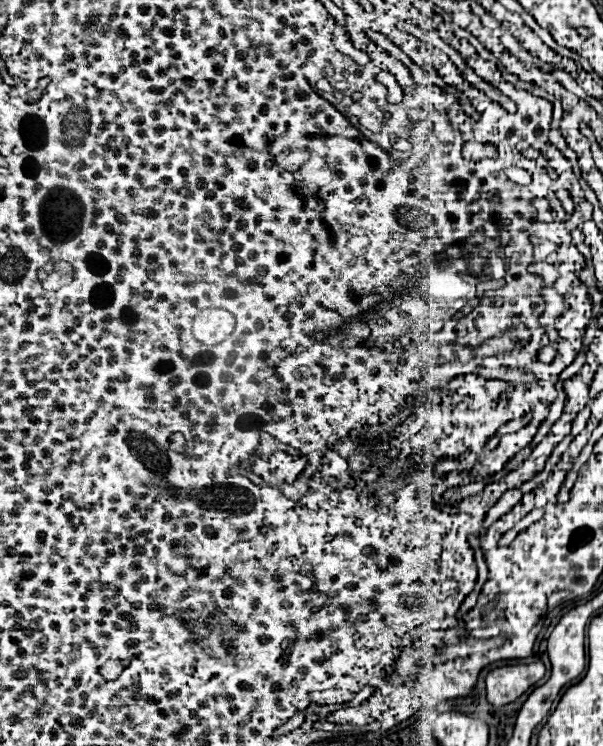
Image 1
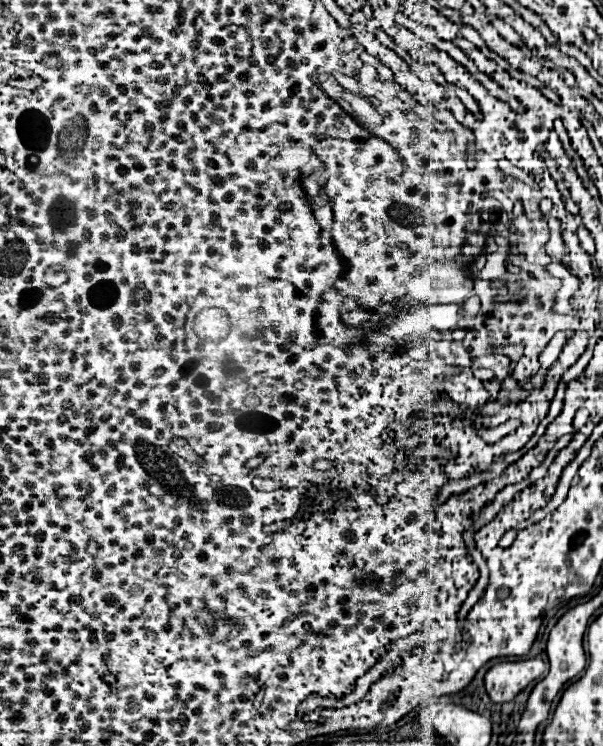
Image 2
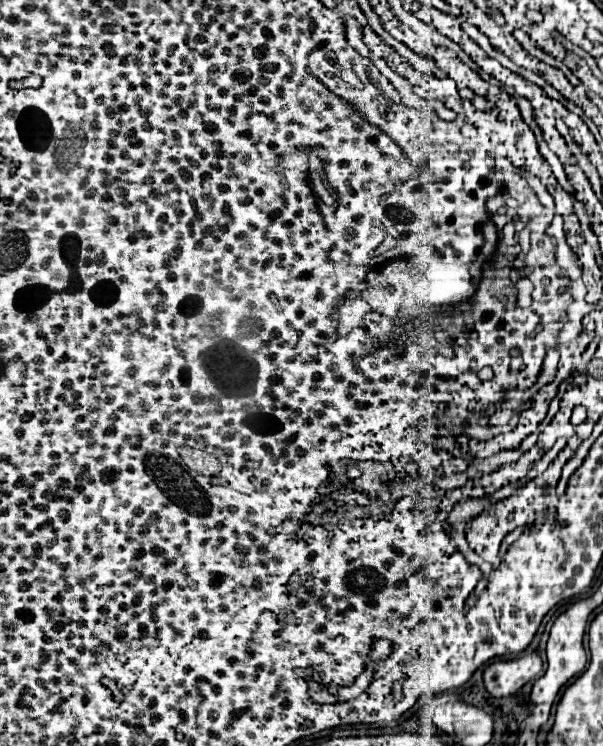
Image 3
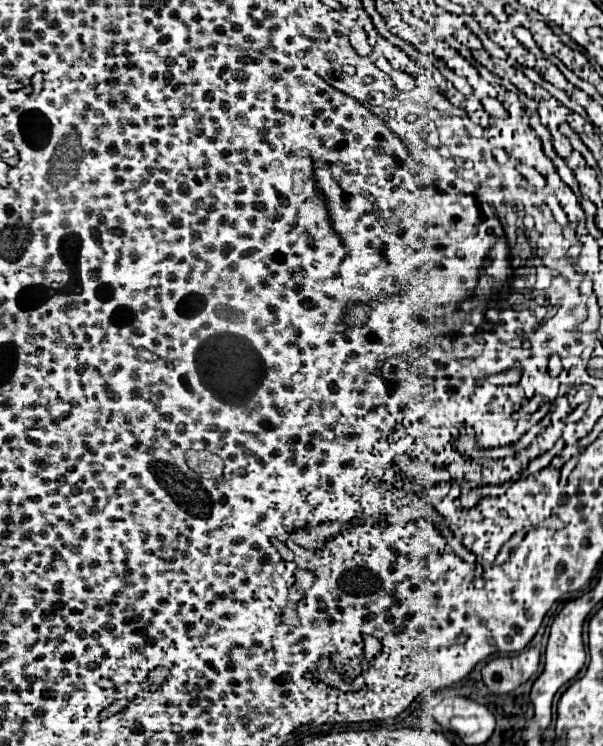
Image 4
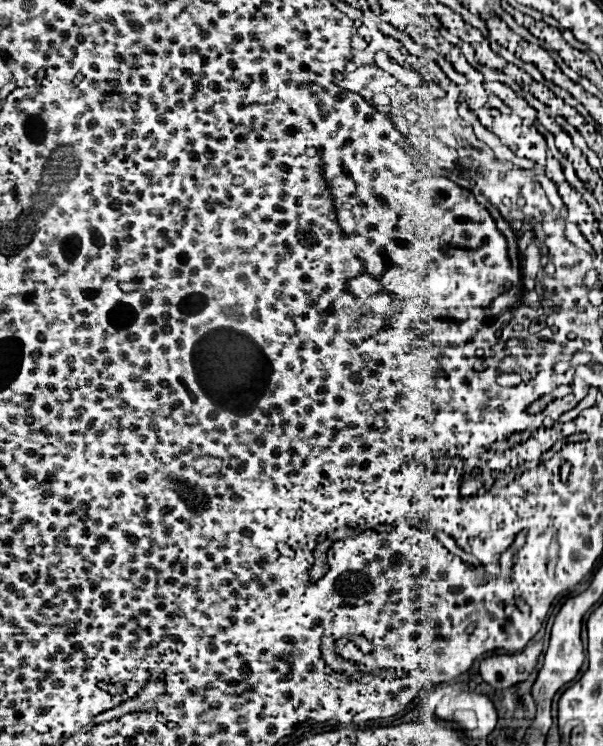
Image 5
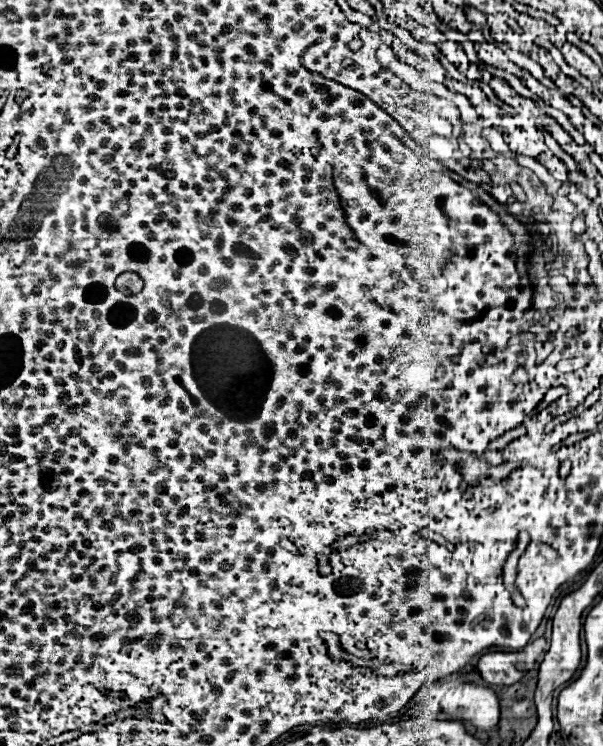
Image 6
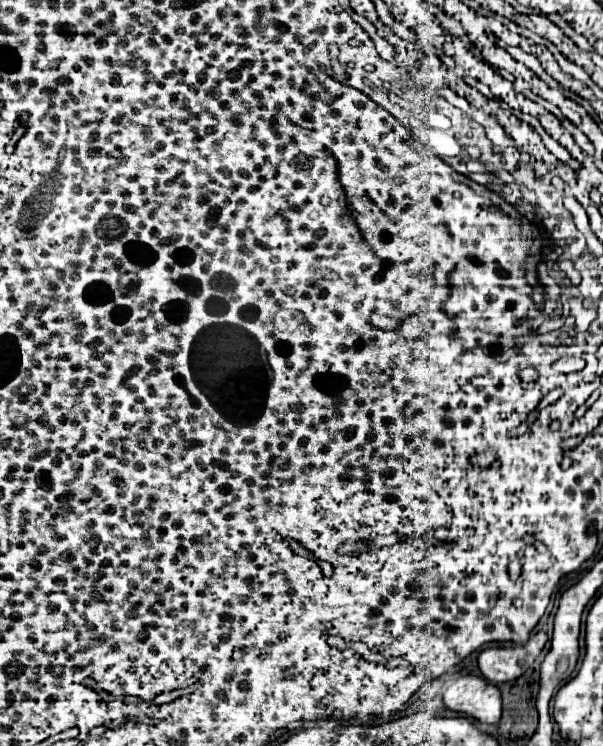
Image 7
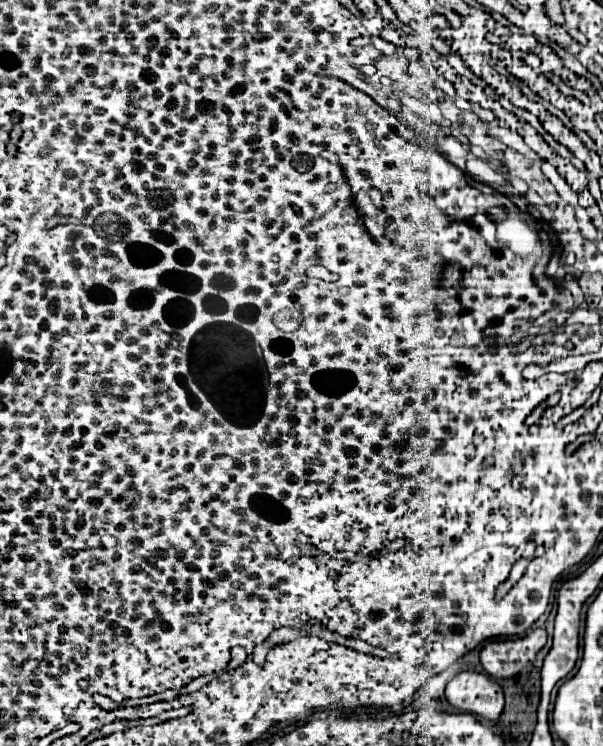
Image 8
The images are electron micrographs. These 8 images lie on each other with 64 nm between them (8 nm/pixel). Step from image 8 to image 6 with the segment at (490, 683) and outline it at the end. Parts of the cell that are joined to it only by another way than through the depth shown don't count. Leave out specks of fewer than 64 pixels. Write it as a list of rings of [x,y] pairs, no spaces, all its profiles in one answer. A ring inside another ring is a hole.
[[[458,684],[450,688],[440,708],[444,714],[450,714],[454,720],[468,720],[472,726],[480,730],[490,730],[498,724],[498,700],[490,688],[482,688],[478,684]]]

